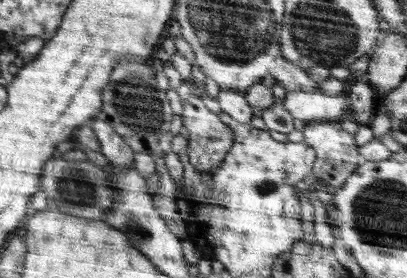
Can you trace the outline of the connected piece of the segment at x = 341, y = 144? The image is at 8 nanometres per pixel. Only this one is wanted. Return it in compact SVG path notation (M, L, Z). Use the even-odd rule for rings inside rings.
M310 121L306 122L304 142L315 149L314 179L320 178L327 184L327 189L335 191L357 169L359 146L355 143L355 135L344 131L338 121Z

